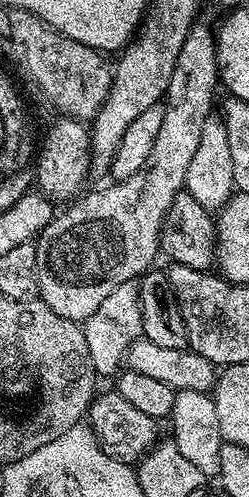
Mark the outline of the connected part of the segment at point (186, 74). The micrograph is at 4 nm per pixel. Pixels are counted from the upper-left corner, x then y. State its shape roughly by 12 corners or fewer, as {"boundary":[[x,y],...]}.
{"boundary":[[193,24],[144,166],[35,238],[36,291],[83,323],[149,272],[213,116],[213,26]]}

